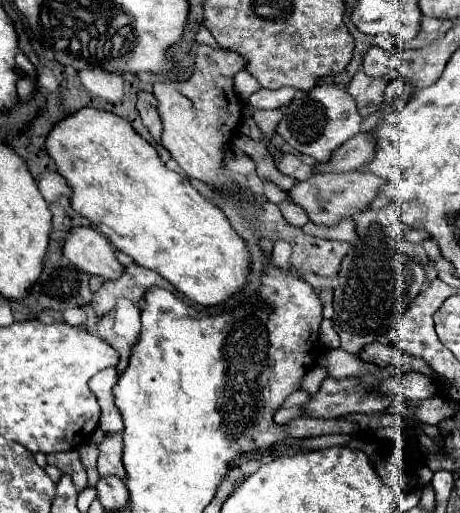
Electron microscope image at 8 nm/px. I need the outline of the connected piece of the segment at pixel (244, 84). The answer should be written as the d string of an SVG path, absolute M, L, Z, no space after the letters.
M245 69L235 75L235 91L239 93L239 97L241 97L243 101L247 101L249 95L255 93L255 91L259 91L259 89L261 89L259 81L257 81L251 73L247 73Z

